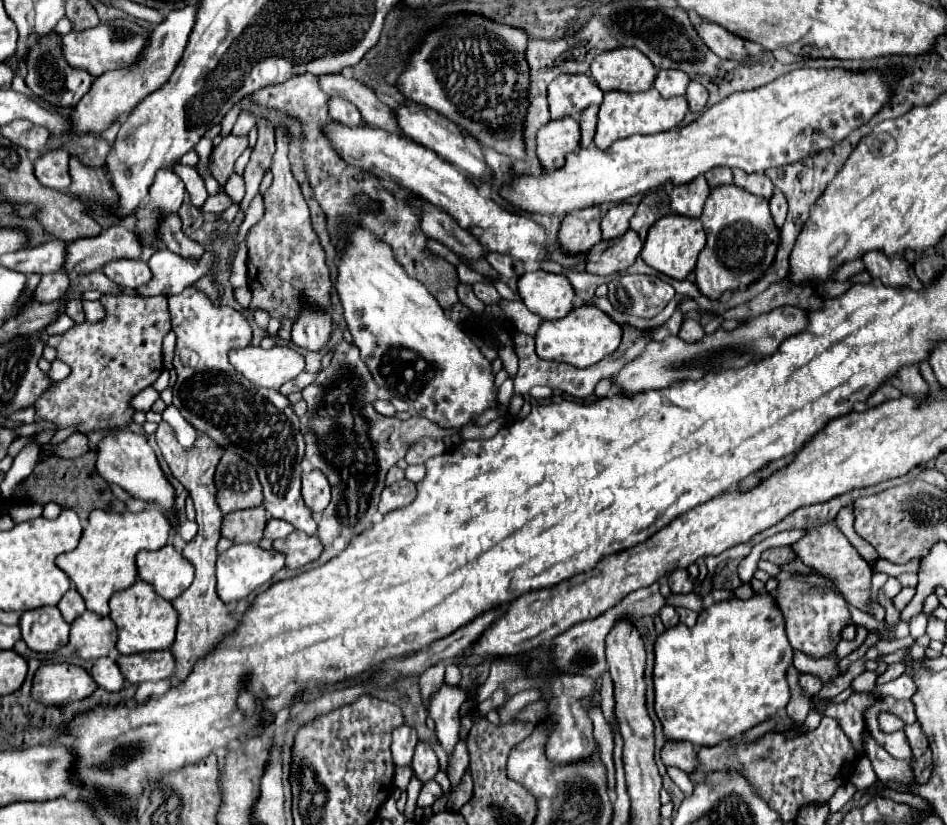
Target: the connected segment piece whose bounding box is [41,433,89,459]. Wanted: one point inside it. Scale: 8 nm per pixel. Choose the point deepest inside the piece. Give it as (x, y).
(77, 445)

